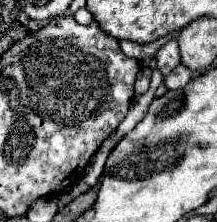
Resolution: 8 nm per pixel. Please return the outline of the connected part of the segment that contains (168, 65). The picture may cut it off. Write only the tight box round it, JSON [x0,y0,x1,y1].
[156,39,180,75]

